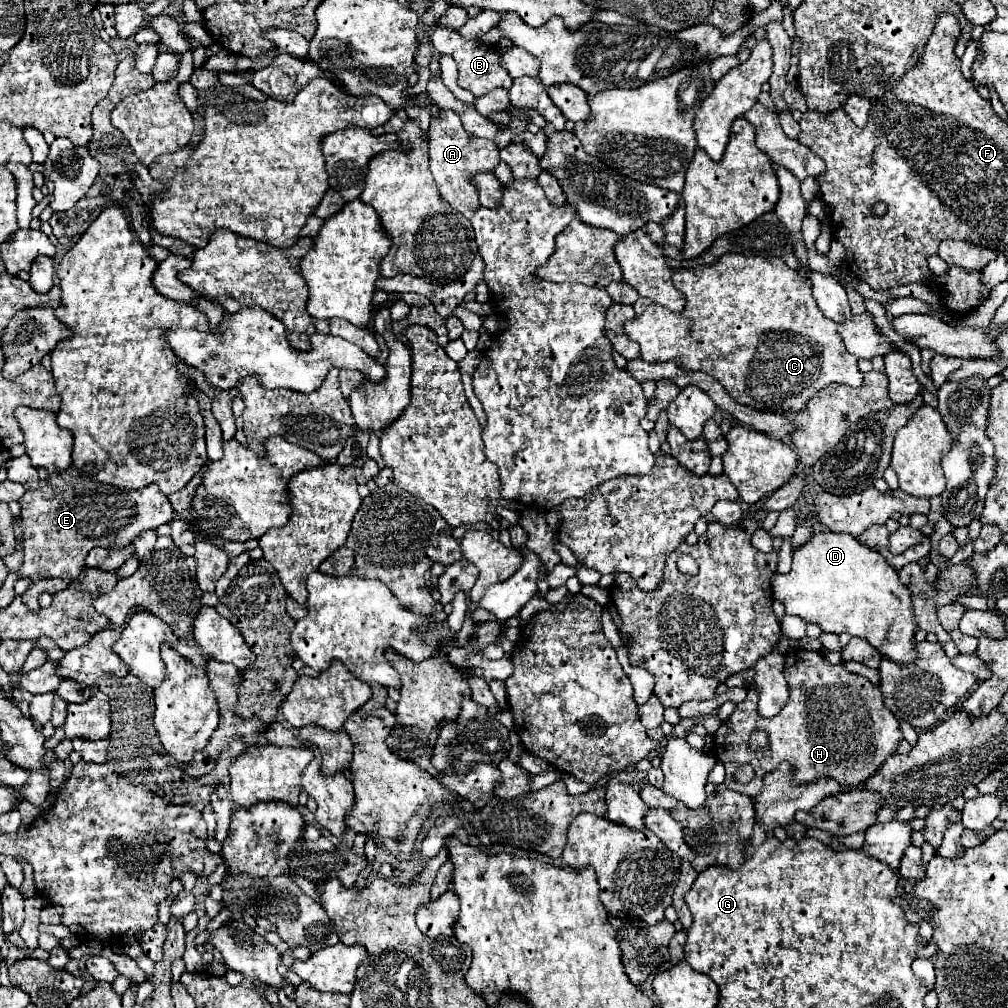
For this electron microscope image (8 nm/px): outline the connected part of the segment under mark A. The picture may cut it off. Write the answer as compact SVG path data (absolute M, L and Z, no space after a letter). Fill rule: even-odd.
M440 111L440 115L434 117L430 123L428 147L430 147L430 169L438 185L440 197L448 201L464 217L471 219L480 207L478 191L472 185L472 175L474 171L478 173L478 171L496 169L496 165L500 163L496 143L490 139L478 139L466 133L462 127L462 121L458 119L458 115L454 115L454 111Z

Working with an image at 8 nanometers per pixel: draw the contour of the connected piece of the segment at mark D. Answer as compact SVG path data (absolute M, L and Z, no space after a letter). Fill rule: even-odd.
M846 533L814 535L794 551L792 571L788 575L776 573L770 585L788 615L796 615L806 623L818 623L824 633L848 633L866 639L896 663L916 659L914 633L918 625L912 611L912 591L898 579L898 571L878 551L866 549L858 539Z

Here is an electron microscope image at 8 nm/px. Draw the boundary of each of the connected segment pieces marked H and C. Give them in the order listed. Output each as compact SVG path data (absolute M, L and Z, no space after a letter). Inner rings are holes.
M794 649L786 655L784 677L790 685L790 699L772 719L758 713L756 689L750 689L742 703L734 705L732 701L726 701L718 709L718 717L724 723L714 735L714 755L726 767L724 785L728 789L756 797L764 775L774 771L780 761L790 763L798 785L830 775L830 779L838 779L842 787L858 787L858 783L866 783L868 775L874 775L874 771L878 771L878 767L882 767L882 763L896 753L898 743L902 741L898 719L884 707L882 691L866 677L848 673L840 663L830 665L818 651L802 649ZM754 729L764 729L768 733L770 747L766 751L752 751L748 747L748 739ZM744 763L750 763L756 771L754 779L746 785L732 779L734 771Z
M732 253L710 267L680 269L672 275L672 283L686 295L682 313L650 305L642 315L624 325L626 335L640 345L644 361L674 361L686 371L704 371L722 383L736 403L770 413L802 411L814 391L832 383L862 385L864 373L858 369L858 359L854 359L854 355L846 351L842 339L838 339L836 323L826 319L814 303L810 291L812 283L800 277L782 259Z

